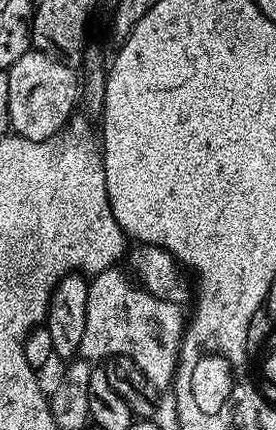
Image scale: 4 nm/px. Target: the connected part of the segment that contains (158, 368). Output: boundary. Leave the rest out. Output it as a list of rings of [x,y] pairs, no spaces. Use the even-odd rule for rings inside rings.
[[[120,267],[104,269],[91,278],[88,287],[88,310],[86,311],[86,329],[82,331],[79,356],[84,359],[107,359],[109,357],[129,357],[138,363],[142,375],[150,379],[157,391],[173,384],[176,376],[176,364],[180,358],[180,340],[184,337],[186,313],[179,304],[156,298],[141,287],[135,280],[128,281]]]

